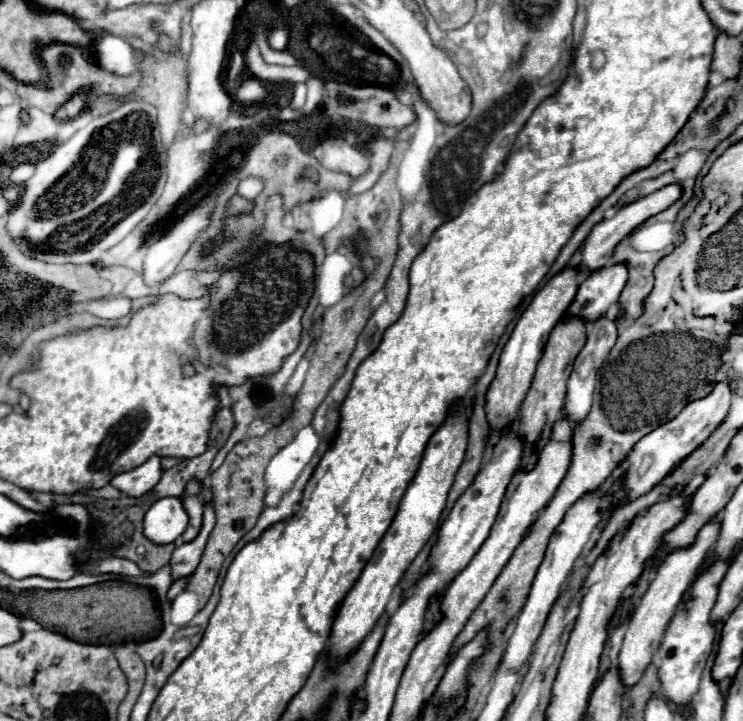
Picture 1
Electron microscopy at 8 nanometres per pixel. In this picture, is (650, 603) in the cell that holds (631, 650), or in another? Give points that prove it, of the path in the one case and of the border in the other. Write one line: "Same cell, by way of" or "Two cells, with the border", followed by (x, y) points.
Same cell, by way of (646, 625)

